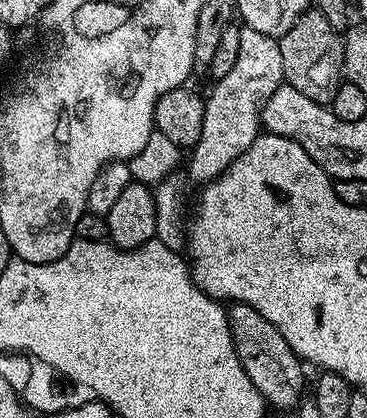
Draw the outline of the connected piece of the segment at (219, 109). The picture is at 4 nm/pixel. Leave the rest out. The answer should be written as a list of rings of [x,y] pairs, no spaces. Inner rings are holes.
[[[242,27],[239,35],[240,51],[232,71],[214,83],[215,88],[204,101],[200,134],[200,140],[205,140],[207,136],[211,144],[211,158],[217,158],[217,162],[225,162],[226,169],[244,154],[253,140],[259,136],[264,101],[270,98],[273,91],[285,80],[278,39],[267,37],[247,27]]]

